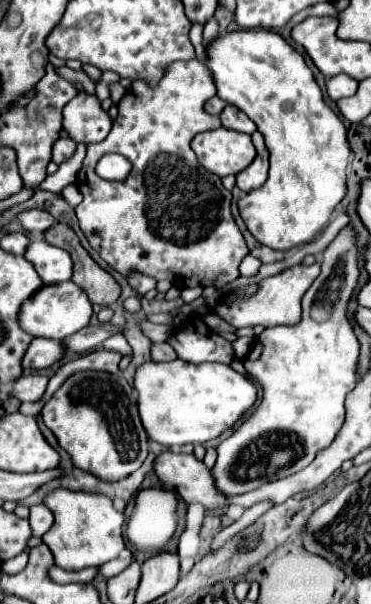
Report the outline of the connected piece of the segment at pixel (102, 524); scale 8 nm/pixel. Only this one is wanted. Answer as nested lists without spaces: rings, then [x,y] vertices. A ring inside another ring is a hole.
[[[58,488],[50,492],[44,504],[54,512],[54,528],[42,536],[48,548],[54,554],[56,566],[64,570],[82,570],[82,568],[98,568],[108,560],[114,560],[124,550],[122,524],[124,516],[112,506],[112,500],[104,494],[94,492],[72,492]]]

